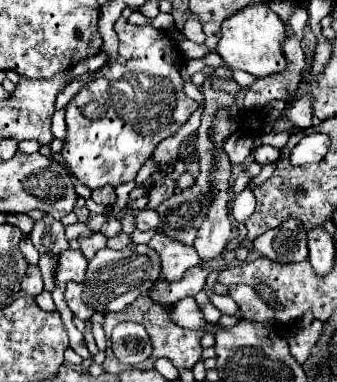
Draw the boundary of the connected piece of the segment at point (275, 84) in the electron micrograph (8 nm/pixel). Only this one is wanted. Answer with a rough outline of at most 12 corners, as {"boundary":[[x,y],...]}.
{"boundary":[[299,36],[283,42],[287,68],[257,78],[245,108],[293,98],[307,68]]}

